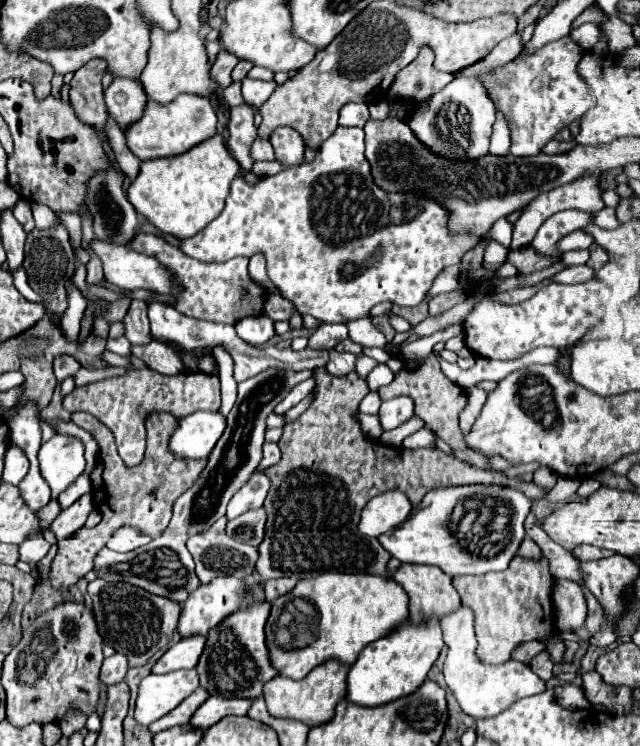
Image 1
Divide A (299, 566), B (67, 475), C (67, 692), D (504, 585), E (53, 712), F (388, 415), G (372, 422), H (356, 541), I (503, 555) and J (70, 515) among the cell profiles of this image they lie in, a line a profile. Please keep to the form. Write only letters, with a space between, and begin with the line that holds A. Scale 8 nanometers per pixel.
A H
B
C E
D
F
G
I
J

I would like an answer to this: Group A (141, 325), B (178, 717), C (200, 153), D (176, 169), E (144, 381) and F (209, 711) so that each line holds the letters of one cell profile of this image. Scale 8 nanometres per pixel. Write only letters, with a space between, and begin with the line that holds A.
A
B
C D
E
F

